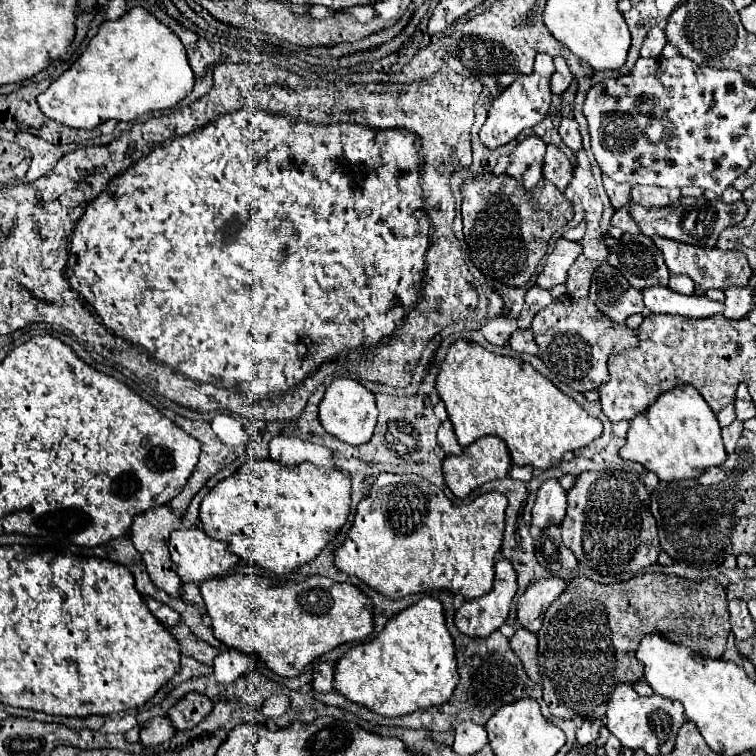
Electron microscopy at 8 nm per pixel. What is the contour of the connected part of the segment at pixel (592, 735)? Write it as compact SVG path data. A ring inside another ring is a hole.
M584 720L584 724L576 730L576 742L578 746L588 746L598 738L600 720Z

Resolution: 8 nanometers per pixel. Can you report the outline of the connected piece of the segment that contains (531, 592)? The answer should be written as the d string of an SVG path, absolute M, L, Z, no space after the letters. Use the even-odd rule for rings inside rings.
M558 576L532 582L516 604L516 620L520 622L520 626L530 632L538 632L546 608L564 592L564 588L566 584Z

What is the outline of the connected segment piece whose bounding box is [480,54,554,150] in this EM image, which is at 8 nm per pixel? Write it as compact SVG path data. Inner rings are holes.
M538 54L536 56L536 64L534 64L534 72L530 76L520 76L518 80L514 80L500 96L498 100L494 100L490 112L488 112L488 120L480 130L480 140L486 148L496 150L508 142L512 142L522 130L536 126L538 122L542 122L548 116L548 108L550 108L550 76L554 74L554 62L552 56L548 54Z

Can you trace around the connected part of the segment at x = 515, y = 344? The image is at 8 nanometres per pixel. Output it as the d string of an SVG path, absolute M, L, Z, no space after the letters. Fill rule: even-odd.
M518 330L518 332L514 332L512 338L510 338L510 346L516 352L526 352L526 354L534 354L534 356L538 354L538 346L536 346L530 330Z

